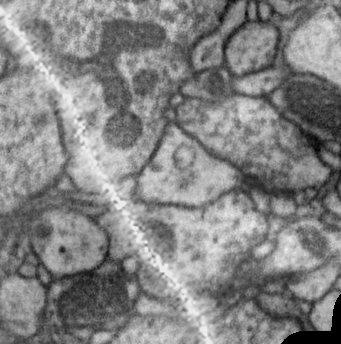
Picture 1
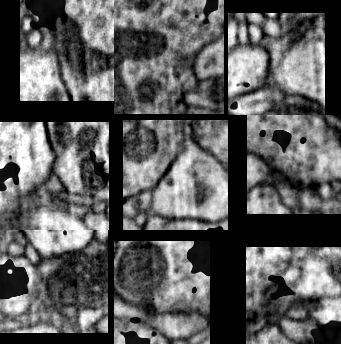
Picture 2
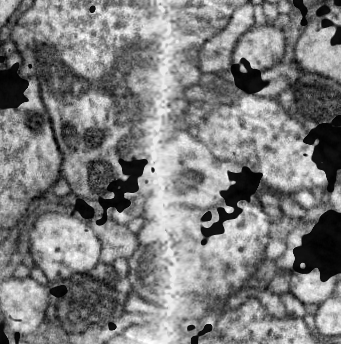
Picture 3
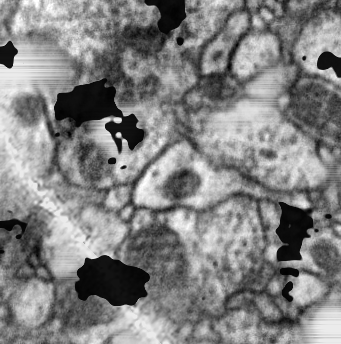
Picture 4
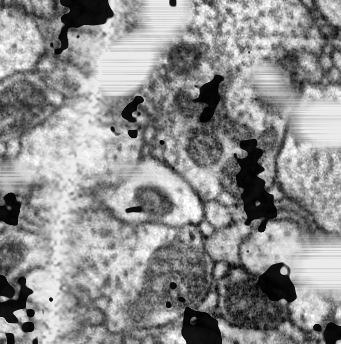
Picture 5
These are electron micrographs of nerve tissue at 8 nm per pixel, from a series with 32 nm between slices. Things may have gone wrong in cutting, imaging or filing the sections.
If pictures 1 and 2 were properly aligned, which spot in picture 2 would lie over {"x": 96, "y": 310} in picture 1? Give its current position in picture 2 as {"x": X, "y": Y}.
{"x": 84, "y": 289}

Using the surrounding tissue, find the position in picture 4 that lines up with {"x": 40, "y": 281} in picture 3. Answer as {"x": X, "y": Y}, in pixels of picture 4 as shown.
{"x": 44, "y": 278}

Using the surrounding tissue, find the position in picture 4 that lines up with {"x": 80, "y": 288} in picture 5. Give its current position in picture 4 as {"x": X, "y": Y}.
{"x": 250, "y": 273}

